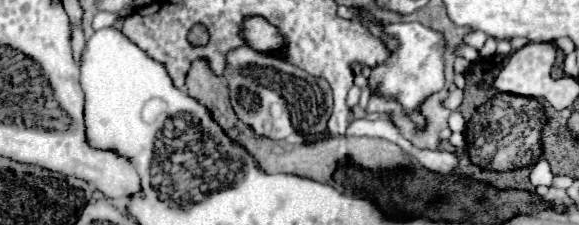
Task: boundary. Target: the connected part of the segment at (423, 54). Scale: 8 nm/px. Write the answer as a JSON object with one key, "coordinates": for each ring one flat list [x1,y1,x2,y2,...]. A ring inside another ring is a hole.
{"coordinates":[[394,23,386,27,388,35,396,35,400,41,400,49,390,53,388,61,376,69,372,69,372,77,366,89,362,89,362,99,366,101,370,91,378,91,380,95,392,95,398,97,402,107,408,111,410,119,422,127,424,119,416,111,418,103,422,103,430,93,444,87,444,67,442,67,442,53,444,43,440,33,420,25,420,23]]}

